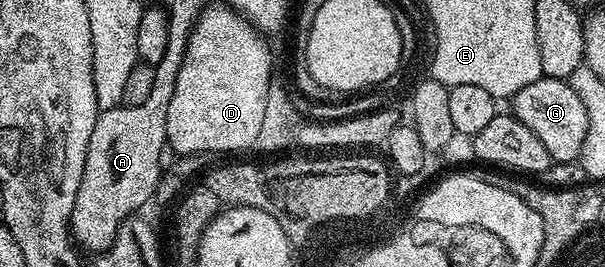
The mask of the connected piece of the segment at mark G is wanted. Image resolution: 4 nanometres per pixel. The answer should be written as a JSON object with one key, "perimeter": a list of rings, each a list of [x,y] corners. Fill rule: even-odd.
{"perimeter":[[[542,76],[535,80],[535,84],[527,84],[527,88],[513,95],[511,105],[513,117],[527,124],[527,128],[531,128],[531,132],[543,140],[543,148],[547,148],[554,163],[576,163],[580,159],[589,131],[589,117],[579,92],[575,92],[575,88],[566,79]]]}

